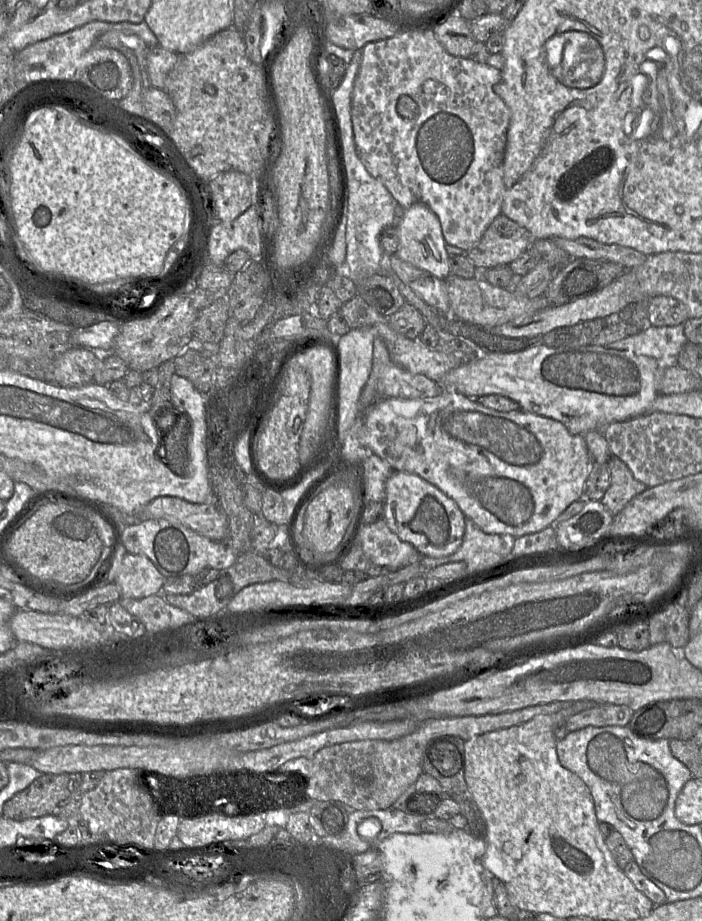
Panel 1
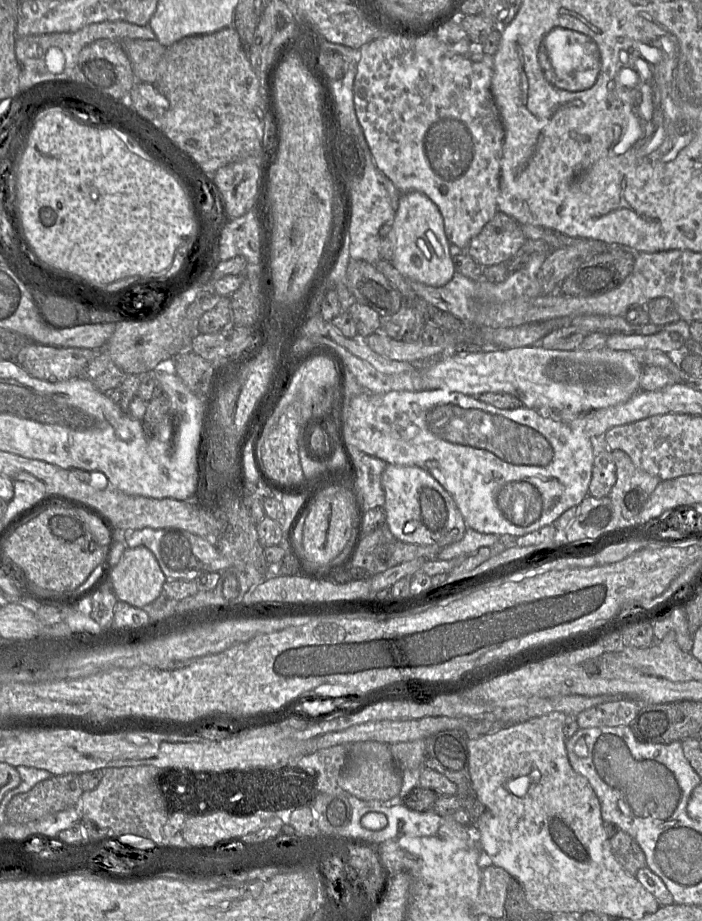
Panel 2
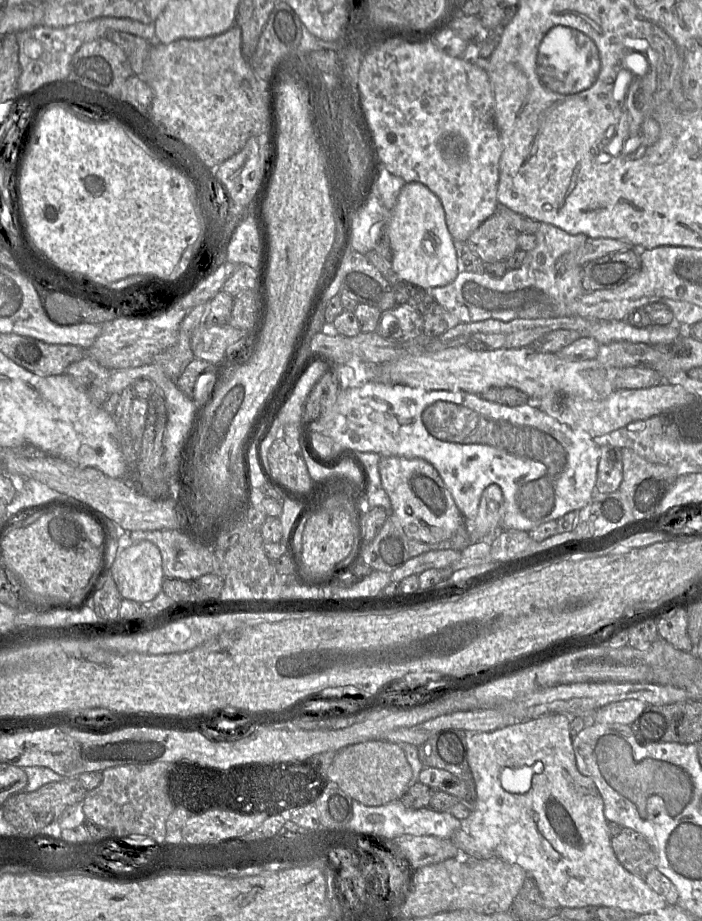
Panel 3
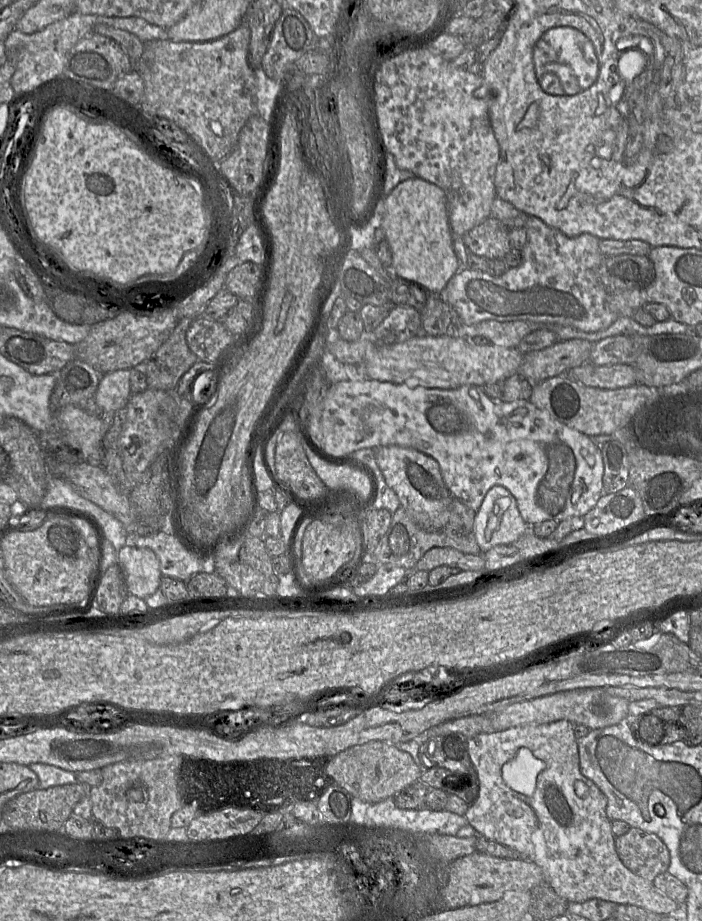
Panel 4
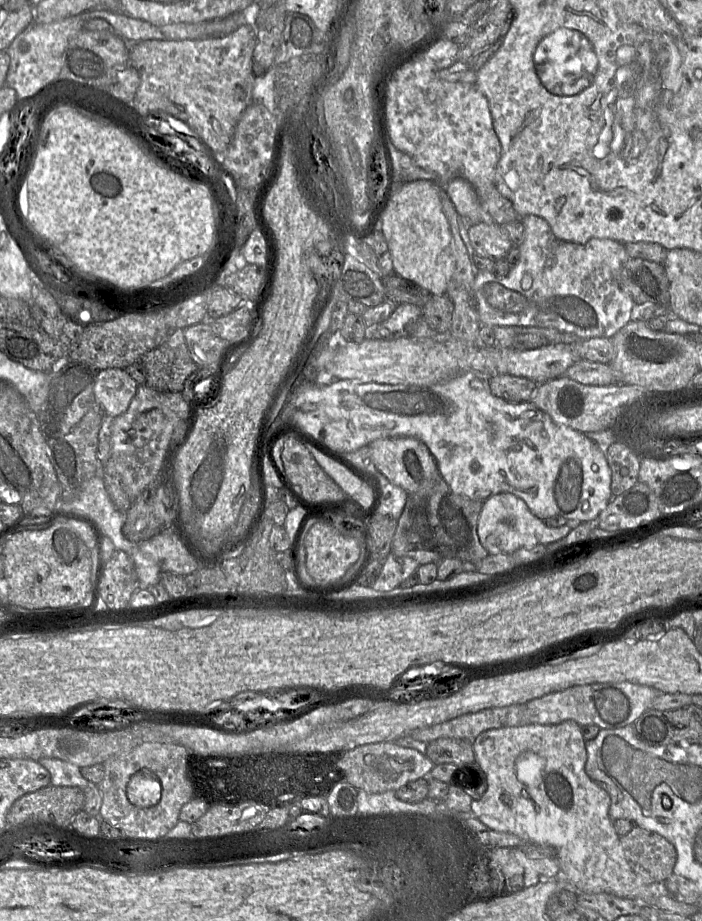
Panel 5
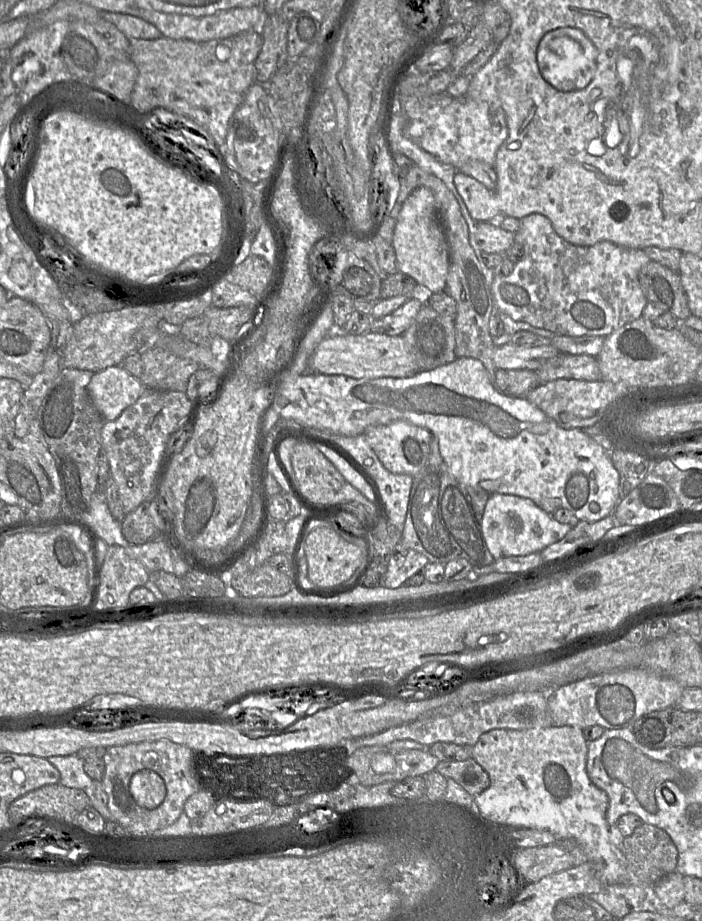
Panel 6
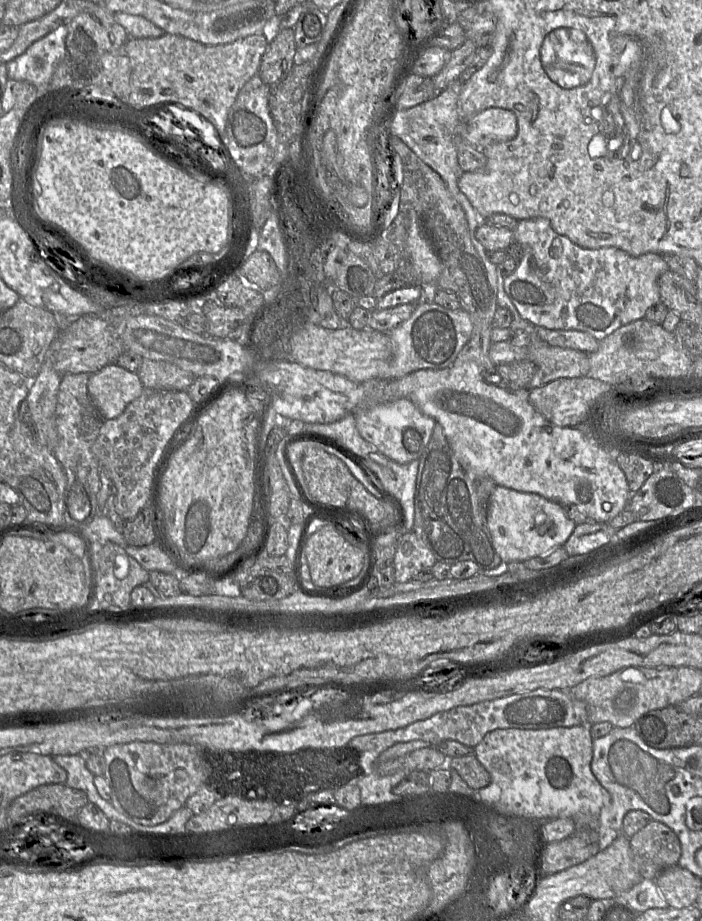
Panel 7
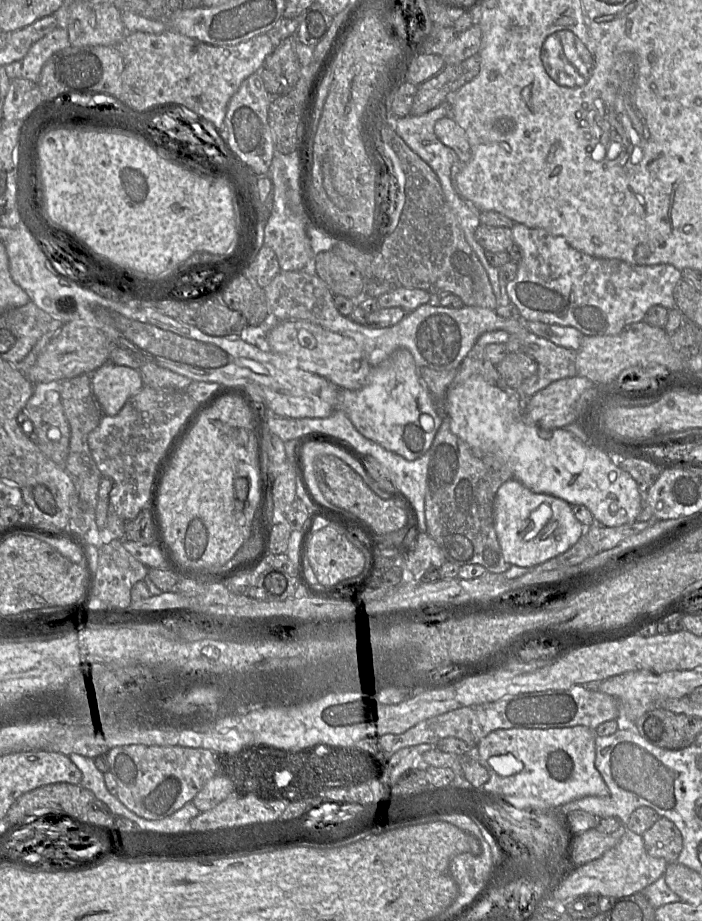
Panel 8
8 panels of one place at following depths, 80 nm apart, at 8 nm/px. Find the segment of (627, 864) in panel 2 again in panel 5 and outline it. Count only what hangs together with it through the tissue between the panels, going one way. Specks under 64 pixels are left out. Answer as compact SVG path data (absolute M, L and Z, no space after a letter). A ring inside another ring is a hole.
M634 826L620 842L629 866L645 883L662 884L673 874L677 853L661 835Z

